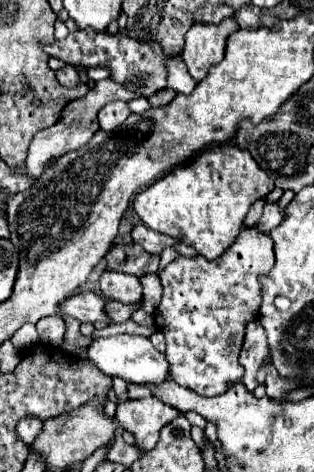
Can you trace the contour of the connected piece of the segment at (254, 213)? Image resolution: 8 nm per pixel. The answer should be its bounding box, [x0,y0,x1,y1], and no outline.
[245,198,265,226]

